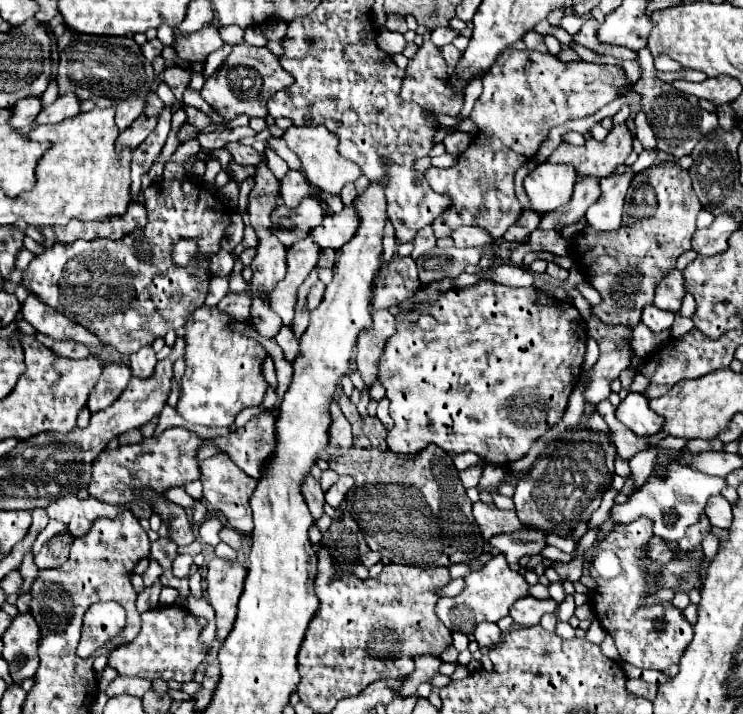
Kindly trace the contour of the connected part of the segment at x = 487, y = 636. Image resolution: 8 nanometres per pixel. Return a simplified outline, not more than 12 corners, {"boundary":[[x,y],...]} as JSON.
{"boundary":[[481,623],[475,641],[481,649],[491,649],[501,639],[497,623]]}

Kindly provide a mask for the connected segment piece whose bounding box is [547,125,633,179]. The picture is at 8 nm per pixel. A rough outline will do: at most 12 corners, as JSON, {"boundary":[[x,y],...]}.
{"boundary":[[627,125],[605,141],[557,147],[547,163],[573,165],[577,179],[613,175],[633,151]]}

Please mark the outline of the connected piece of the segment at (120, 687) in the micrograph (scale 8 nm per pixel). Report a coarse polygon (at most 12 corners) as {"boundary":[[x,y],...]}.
{"boundary":[[115,677],[107,697],[143,697],[151,689],[149,679]]}

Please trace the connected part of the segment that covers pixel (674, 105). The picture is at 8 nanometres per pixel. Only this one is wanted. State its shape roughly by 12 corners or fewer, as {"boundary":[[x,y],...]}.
{"boundary":[[649,49],[637,53],[633,91],[657,137],[679,157],[713,133],[717,115],[677,95],[653,73]]}

